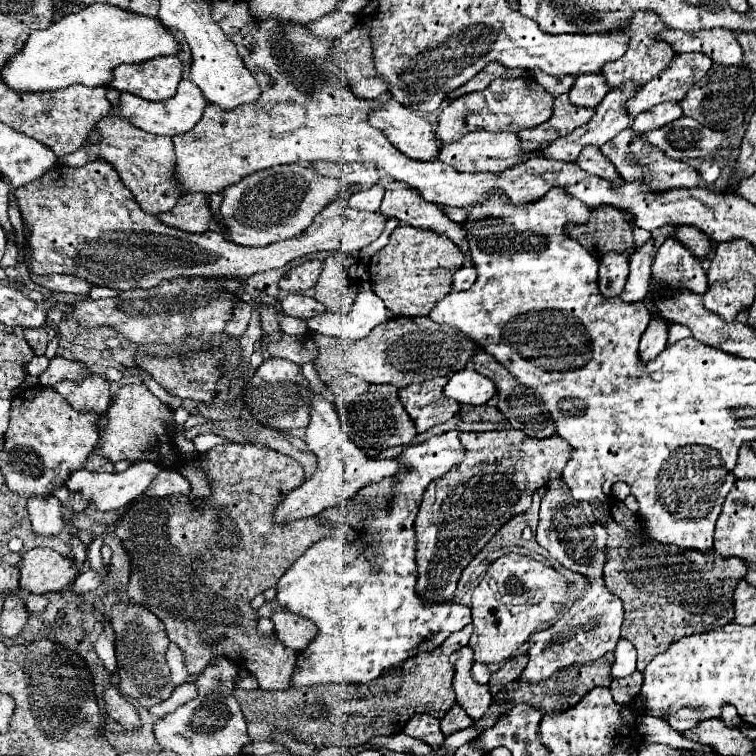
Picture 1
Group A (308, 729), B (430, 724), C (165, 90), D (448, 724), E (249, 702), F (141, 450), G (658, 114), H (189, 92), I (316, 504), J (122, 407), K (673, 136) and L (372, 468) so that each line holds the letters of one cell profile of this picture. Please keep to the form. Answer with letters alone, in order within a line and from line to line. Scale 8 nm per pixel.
A E
B
C
D
F J
G
H
I L
K

